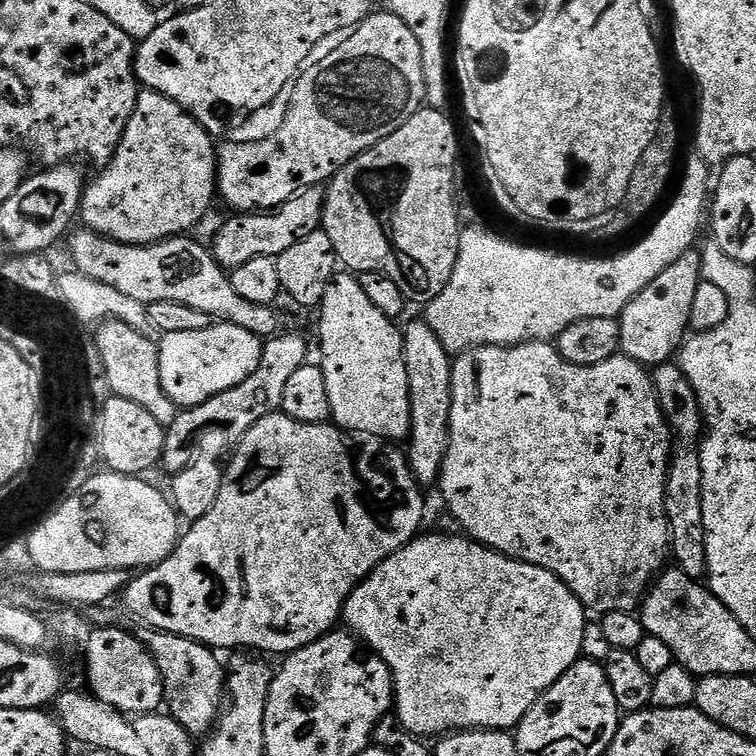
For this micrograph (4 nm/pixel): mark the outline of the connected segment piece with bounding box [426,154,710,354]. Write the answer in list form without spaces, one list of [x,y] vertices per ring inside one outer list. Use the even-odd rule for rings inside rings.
[[[689,155],[688,169],[684,172],[684,181],[680,184],[680,193],[672,200],[672,205],[665,210],[660,216],[660,221],[653,226],[648,232],[645,240],[640,240],[633,246],[629,252],[624,252],[621,256],[616,256],[613,260],[583,260],[580,256],[559,256],[556,252],[539,252],[536,248],[523,248],[520,244],[511,244],[508,240],[503,240],[500,236],[495,236],[492,232],[487,232],[484,226],[463,229],[460,233],[460,249],[458,250],[458,262],[454,266],[454,274],[450,278],[450,282],[446,286],[446,290],[442,290],[442,294],[437,300],[431,300],[426,305],[426,319],[430,330],[434,330],[434,334],[438,334],[438,338],[442,342],[442,346],[449,354],[463,354],[477,346],[511,346],[513,344],[531,344],[533,342],[552,342],[555,341],[567,328],[574,323],[575,320],[585,320],[586,318],[616,318],[632,299],[642,291],[646,286],[650,286],[652,282],[668,266],[678,261],[682,254],[686,254],[694,248],[696,243],[696,235],[700,232],[700,227],[705,227],[706,213],[710,208],[710,180],[708,184],[708,172],[710,165],[700,156]]]

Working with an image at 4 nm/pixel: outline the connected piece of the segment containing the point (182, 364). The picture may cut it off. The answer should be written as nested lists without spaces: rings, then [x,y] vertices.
[[[227,322],[209,323],[206,330],[182,330],[182,334],[163,334],[158,341],[158,347],[162,388],[180,410],[196,408],[226,390],[234,390],[234,386],[246,382],[246,378],[250,378],[250,374],[258,370],[264,357],[261,337],[250,334],[250,330],[242,330],[242,326]]]

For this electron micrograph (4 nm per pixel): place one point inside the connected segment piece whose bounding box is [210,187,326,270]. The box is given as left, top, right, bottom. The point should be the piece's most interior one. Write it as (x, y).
(242, 238)

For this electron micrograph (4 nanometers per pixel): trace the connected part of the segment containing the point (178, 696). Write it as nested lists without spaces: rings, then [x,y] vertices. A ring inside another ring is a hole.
[[[149,631],[146,643],[164,679],[167,711],[193,738],[211,732],[226,700],[226,668],[213,649],[169,632]]]

